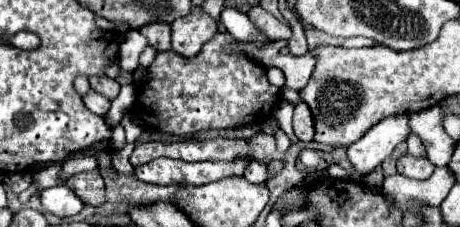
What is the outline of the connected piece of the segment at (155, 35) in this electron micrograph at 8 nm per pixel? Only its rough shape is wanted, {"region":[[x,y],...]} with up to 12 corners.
{"region":[[147,24],[139,30],[157,52],[171,50],[171,26]]}

